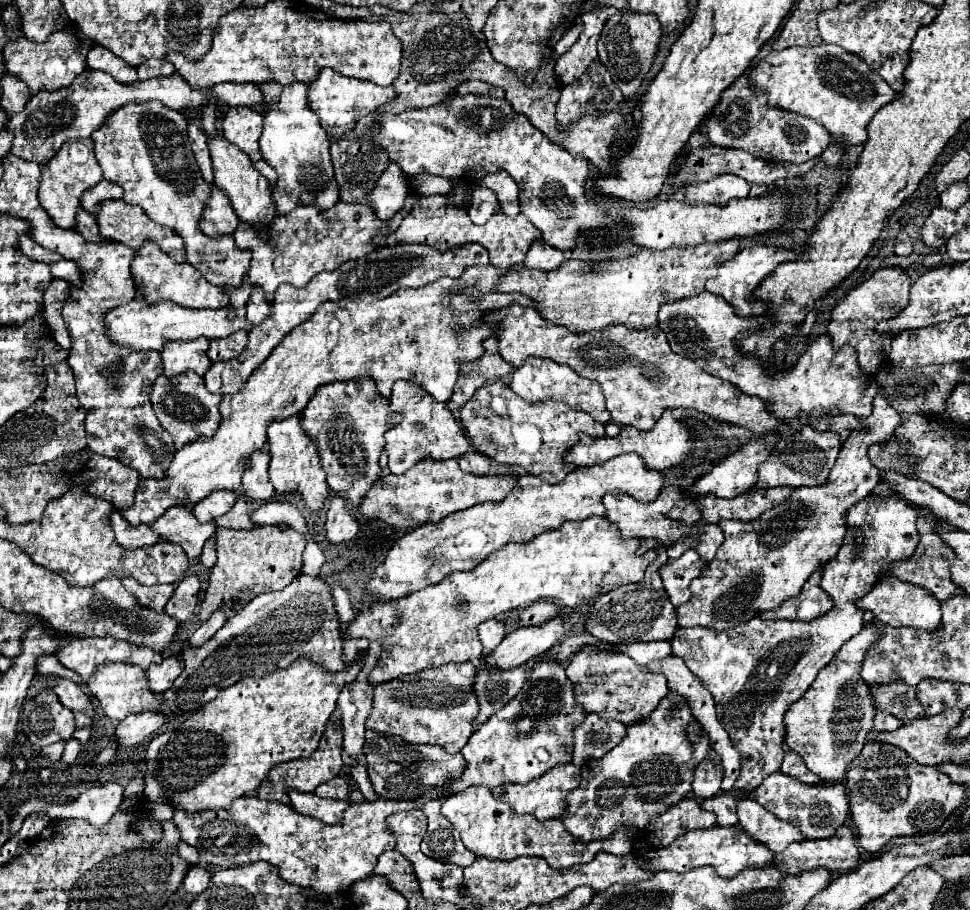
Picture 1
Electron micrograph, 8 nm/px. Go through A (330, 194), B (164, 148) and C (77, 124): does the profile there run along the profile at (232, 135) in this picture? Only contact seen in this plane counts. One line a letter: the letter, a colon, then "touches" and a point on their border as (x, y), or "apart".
A: touches (261, 153)
B: apart
C: touches (247, 106)

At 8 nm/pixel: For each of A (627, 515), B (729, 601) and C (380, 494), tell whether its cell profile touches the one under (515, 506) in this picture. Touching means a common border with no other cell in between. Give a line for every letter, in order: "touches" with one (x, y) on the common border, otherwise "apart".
A: touches (627, 494)
B: apart
C: touches (467, 508)

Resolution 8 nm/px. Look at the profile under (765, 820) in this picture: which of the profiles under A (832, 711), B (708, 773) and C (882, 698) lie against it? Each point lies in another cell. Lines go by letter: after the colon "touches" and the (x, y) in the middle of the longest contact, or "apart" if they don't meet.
A: apart
B: apart
C: apart

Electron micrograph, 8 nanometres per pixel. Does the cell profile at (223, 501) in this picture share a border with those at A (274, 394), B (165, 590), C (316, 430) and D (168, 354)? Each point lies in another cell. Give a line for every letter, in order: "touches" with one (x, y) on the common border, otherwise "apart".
A: touches (212, 492)
B: apart
C: apart
D: apart

